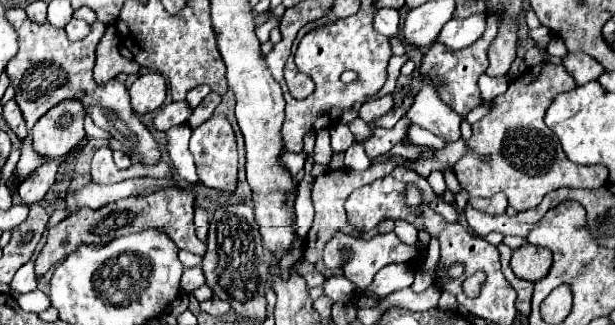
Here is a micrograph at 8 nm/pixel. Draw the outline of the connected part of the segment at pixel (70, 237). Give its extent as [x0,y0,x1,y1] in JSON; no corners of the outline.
[35,187,205,275]

